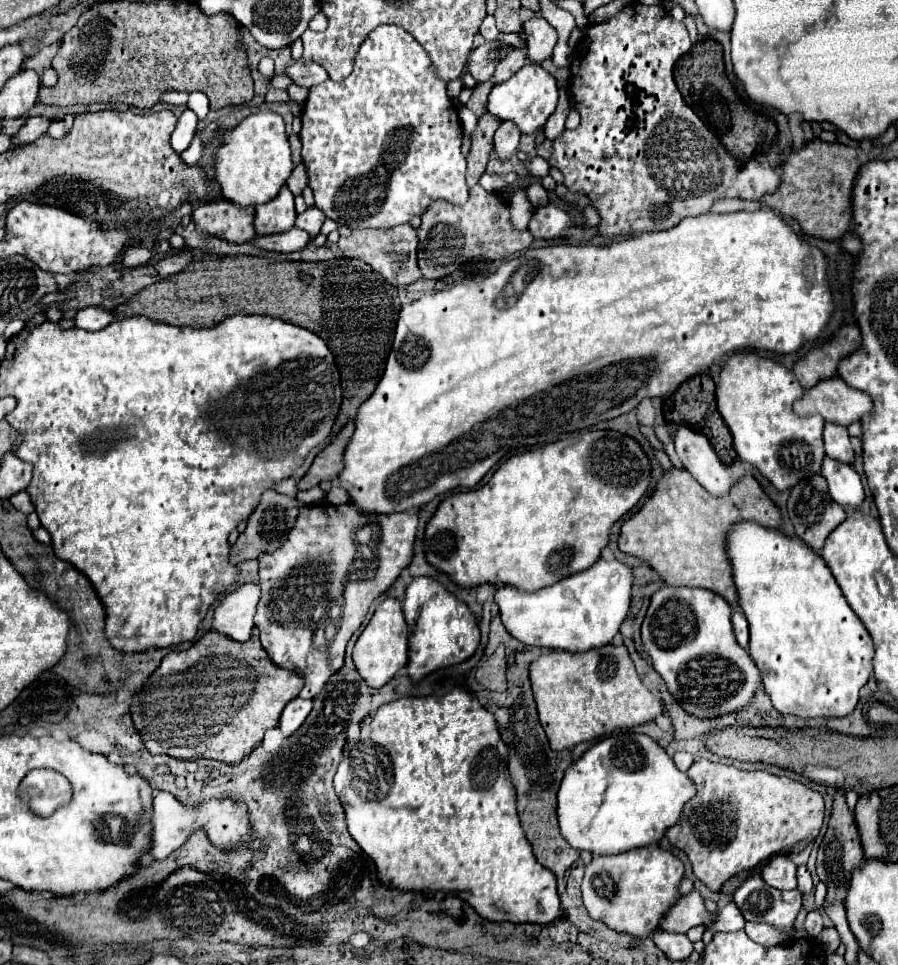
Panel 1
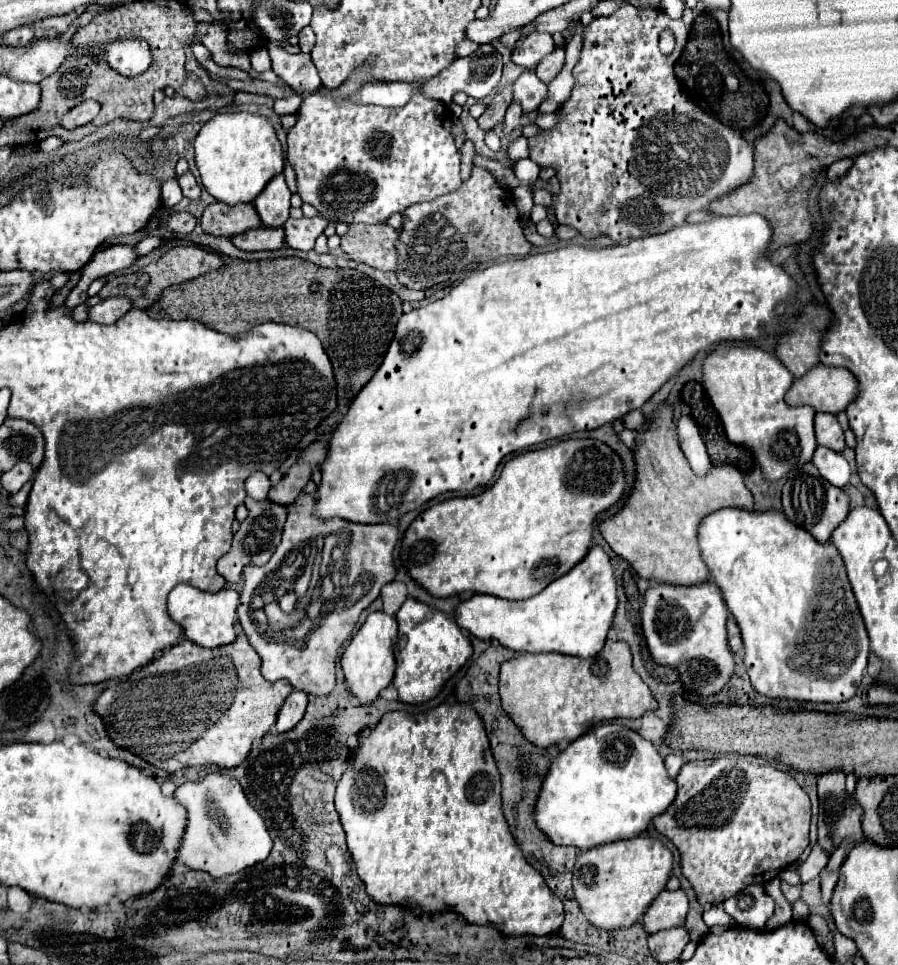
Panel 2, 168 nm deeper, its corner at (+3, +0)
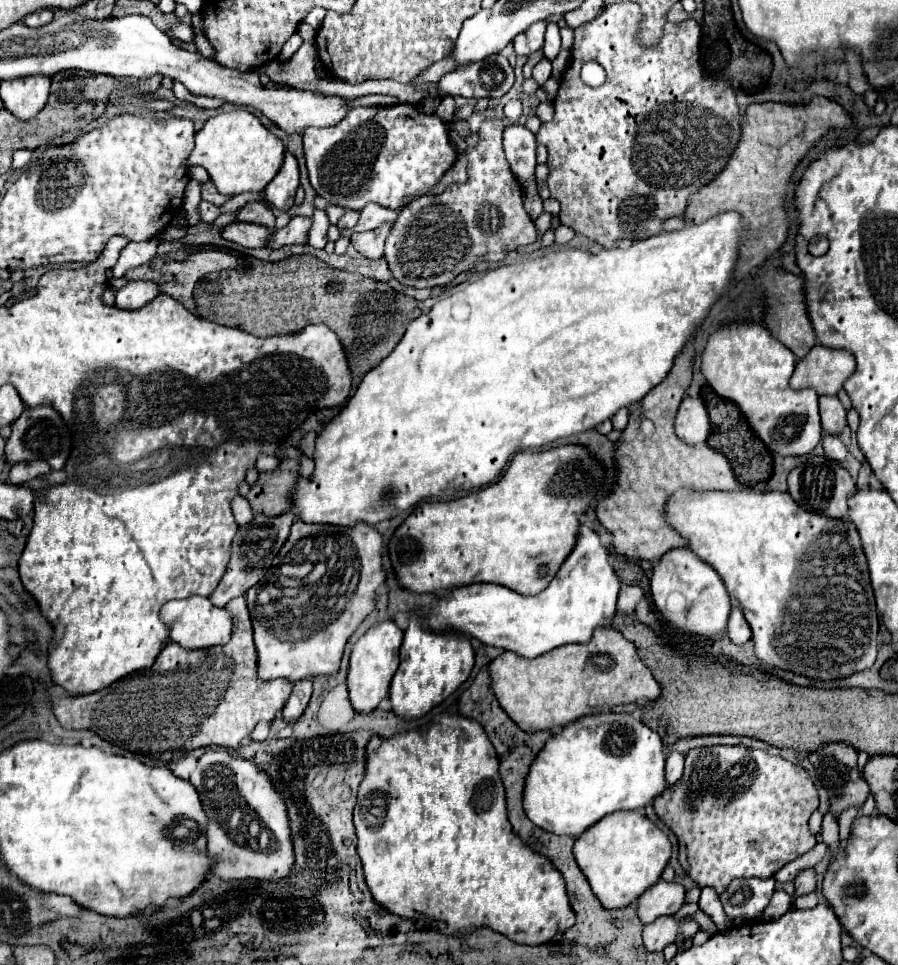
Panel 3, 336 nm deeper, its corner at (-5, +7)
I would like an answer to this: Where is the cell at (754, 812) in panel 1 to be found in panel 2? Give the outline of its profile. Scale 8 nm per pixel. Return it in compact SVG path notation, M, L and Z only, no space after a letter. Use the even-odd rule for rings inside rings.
M724 757L714 761L688 761L676 777L678 793L668 811L660 813L652 823L656 831L668 837L680 851L682 875L696 891L700 905L720 905L746 885L766 885L782 869L796 863L808 847L810 799L806 791L786 771L770 765L748 763L742 757Z

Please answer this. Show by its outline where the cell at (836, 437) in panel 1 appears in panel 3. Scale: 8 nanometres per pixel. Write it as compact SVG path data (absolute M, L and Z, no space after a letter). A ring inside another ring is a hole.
M822 396L820 400L822 428L828 434L840 434L846 428L846 410L836 396Z

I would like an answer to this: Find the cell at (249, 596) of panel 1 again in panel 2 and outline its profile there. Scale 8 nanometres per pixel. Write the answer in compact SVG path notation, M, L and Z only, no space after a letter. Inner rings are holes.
M178 585L170 595L168 595L168 615L178 623L184 631L184 637L200 647L220 647L228 645L236 639L234 635L234 623L236 623L236 607L238 607L238 591L226 587L220 593L202 593L194 589L192 585Z

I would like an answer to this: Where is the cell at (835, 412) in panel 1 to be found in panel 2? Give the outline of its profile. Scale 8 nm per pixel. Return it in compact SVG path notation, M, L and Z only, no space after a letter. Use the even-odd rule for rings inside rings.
M816 365L808 375L794 379L786 393L788 405L810 405L816 411L840 413L854 399L858 385L854 375L842 367Z

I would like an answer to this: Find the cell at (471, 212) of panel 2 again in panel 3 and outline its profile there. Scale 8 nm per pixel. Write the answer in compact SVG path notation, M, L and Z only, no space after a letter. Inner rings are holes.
M500 120L484 122L478 146L468 148L468 180L436 196L414 198L402 208L386 240L386 260L396 280L414 288L444 286L482 258L504 260L508 252L536 240L534 222L524 210L522 186L504 156L502 132Z

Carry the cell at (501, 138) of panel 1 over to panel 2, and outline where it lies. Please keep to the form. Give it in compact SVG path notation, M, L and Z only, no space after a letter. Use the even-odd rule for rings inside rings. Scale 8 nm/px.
M512 101L508 111L506 111L506 117L504 117L504 123L506 123L506 129L504 133L510 133L518 123L520 123L520 117L522 117L522 111L520 111L520 103Z

